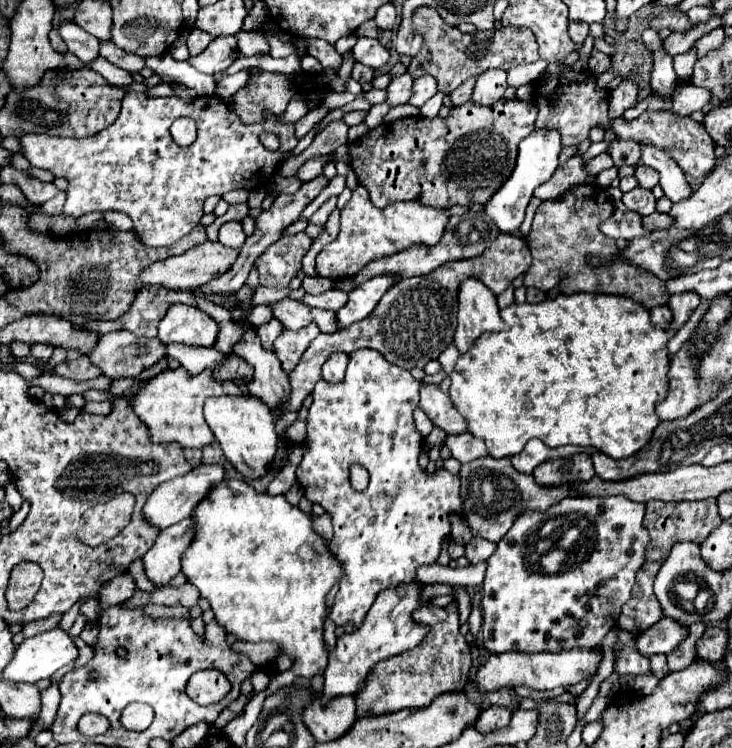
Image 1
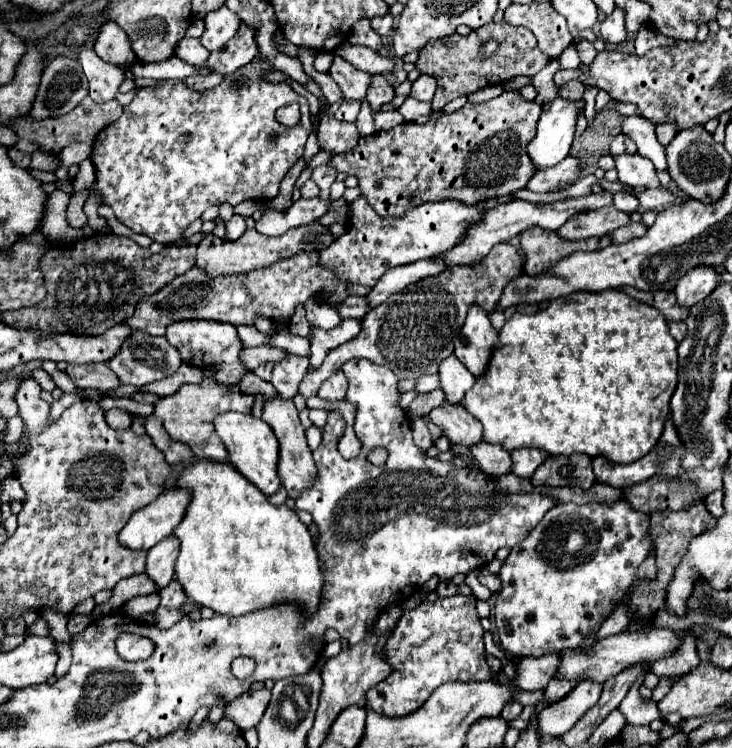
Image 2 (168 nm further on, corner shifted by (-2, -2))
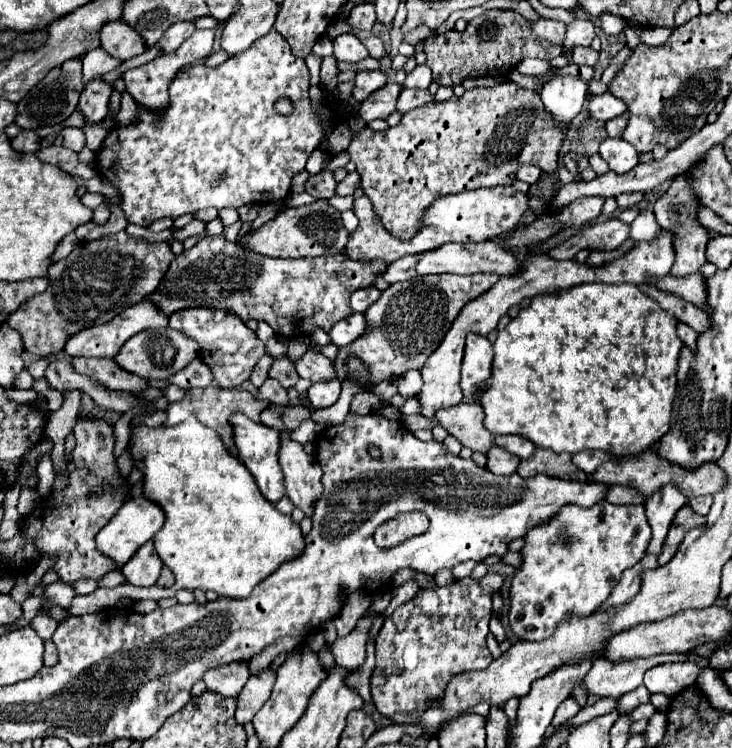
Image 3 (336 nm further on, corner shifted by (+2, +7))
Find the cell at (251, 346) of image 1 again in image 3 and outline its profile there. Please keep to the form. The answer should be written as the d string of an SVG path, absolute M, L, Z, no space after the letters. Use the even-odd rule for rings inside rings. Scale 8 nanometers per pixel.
M288 431L280 433L280 465L284 471L286 495L290 501L304 511L306 517L312 517L312 503L322 495L322 469L318 461L304 453L304 447L290 439Z

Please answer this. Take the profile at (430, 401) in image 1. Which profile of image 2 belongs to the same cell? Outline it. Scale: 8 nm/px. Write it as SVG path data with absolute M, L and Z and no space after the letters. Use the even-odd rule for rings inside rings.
M442 404L434 408L428 418L444 432L452 444L472 446L482 440L482 424L464 410L462 404Z

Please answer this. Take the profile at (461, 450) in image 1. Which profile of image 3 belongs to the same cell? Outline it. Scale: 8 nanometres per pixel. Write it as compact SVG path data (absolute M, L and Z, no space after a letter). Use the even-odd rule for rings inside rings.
M492 447L488 451L488 471L492 471L494 475L512 475L516 473L516 467L520 465L520 459L500 447Z

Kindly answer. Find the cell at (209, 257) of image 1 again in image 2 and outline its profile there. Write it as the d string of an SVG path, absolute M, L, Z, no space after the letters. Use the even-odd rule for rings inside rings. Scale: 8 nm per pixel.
M318 222L304 224L300 228L290 228L284 236L278 236L278 238L268 238L268 236L258 234L256 230L246 230L242 234L242 238L238 238L234 242L222 242L220 238L208 234L198 244L196 266L200 270L204 270L210 278L236 276L236 274L244 274L244 272L250 272L250 270L256 270L256 268L264 268L264 266L274 264L274 262L278 262L282 258L290 258L300 250L318 250L320 252L322 248L326 248L332 242L334 242L334 236L330 236L328 230Z

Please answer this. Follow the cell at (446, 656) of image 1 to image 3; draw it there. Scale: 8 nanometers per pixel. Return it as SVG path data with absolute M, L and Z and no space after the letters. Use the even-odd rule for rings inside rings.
M486 573L480 581L464 577L452 585L434 585L386 617L376 637L376 667L370 677L372 701L384 717L398 725L416 725L430 703L442 699L454 675L486 669L492 663L486 635L492 595L502 589L504 579L504 575Z

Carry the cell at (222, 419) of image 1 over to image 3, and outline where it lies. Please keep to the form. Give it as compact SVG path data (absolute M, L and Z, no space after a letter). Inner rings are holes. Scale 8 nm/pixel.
M242 413L232 415L230 423L234 427L234 441L236 441L236 447L240 451L240 461L246 465L246 469L256 479L256 485L258 485L260 493L270 503L278 503L286 495L286 491L284 491L284 475L282 475L282 469L280 469L280 463L278 463L280 433L276 429L272 429L272 427L262 425L262 423L254 423L252 419L248 419Z

